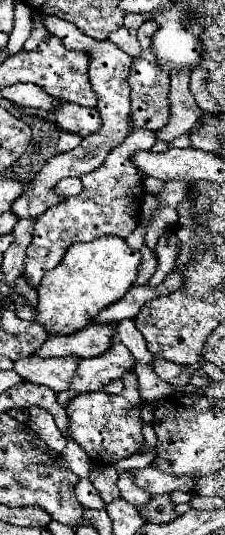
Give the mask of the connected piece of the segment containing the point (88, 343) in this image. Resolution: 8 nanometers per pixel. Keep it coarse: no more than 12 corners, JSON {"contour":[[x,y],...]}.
{"contour":[[94,323],[74,335],[48,337],[38,357],[96,357],[118,325]]}

